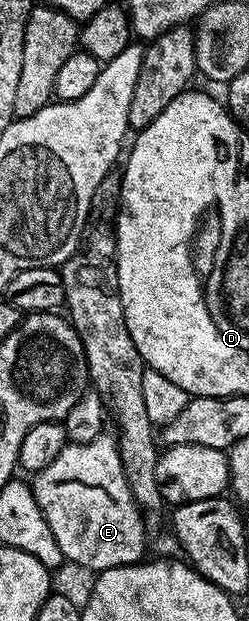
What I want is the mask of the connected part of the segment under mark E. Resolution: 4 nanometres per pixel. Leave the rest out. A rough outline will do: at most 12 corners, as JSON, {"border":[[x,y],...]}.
{"border":[[119,439],[71,442],[30,483],[64,559],[134,566],[149,541]]}

